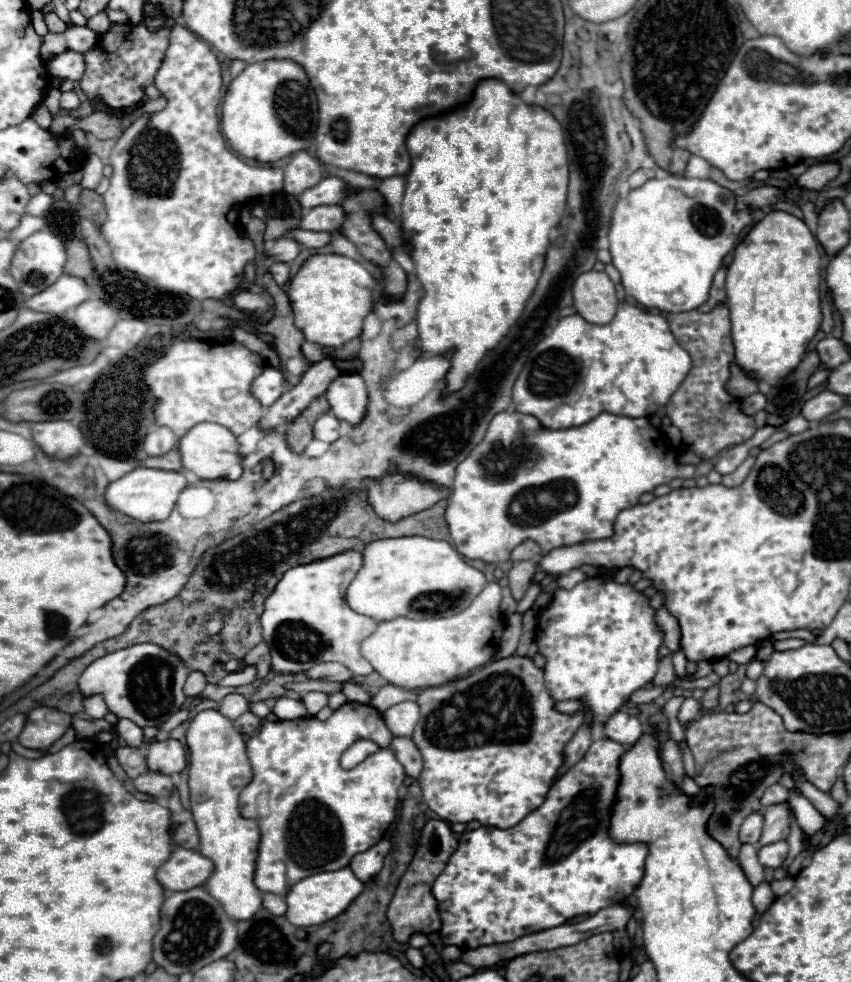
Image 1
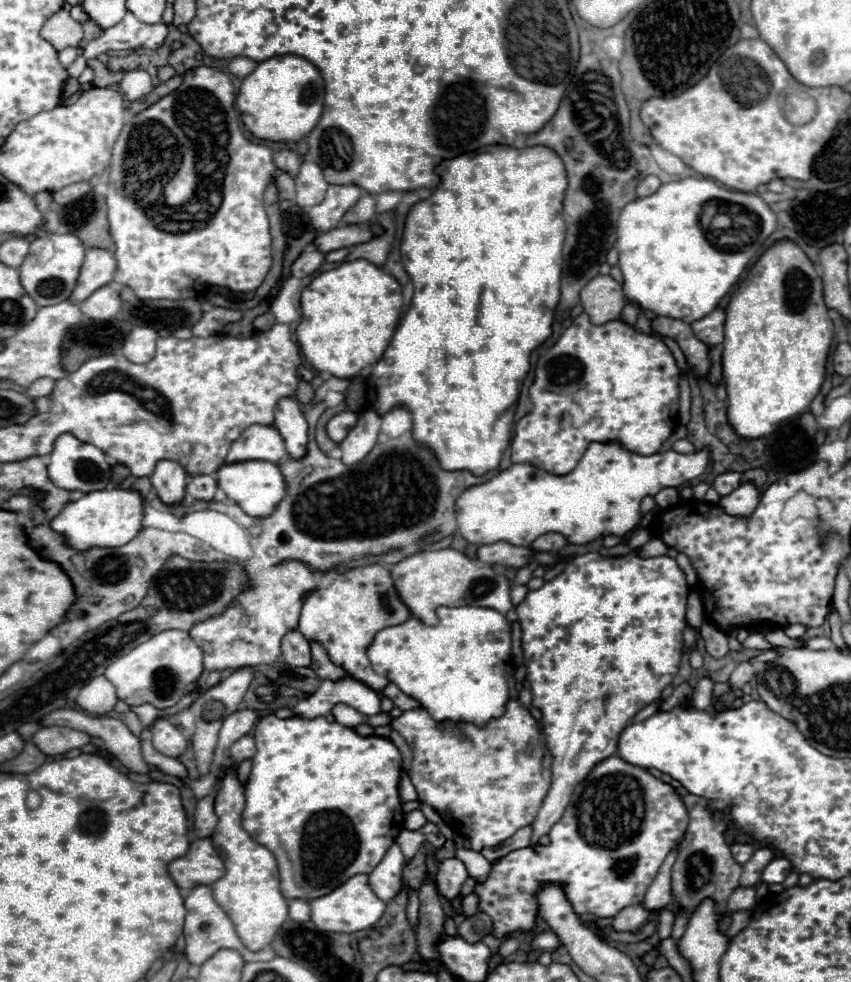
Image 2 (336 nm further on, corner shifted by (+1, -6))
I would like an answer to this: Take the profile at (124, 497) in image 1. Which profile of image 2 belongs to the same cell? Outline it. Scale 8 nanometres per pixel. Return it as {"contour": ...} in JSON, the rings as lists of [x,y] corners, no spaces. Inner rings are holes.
{"contour":[[[96,490],[84,494],[80,500],[70,502],[52,522],[50,526],[60,532],[66,542],[76,550],[88,550],[92,546],[114,548],[130,542],[142,530],[144,520],[144,498],[138,490]]]}

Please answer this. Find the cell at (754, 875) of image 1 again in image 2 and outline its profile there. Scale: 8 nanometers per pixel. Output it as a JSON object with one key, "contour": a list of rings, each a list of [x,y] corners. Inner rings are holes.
{"contour":[[[740,886],[728,898],[728,912],[736,910],[752,910],[756,906],[756,888]]]}

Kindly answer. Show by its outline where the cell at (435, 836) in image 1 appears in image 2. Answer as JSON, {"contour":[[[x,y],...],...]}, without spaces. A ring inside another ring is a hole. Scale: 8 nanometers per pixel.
{"contour":[[[448,858],[444,862],[440,862],[438,866],[438,874],[436,874],[436,886],[438,892],[444,898],[456,898],[460,894],[462,884],[468,878],[468,870],[464,866],[462,860],[458,858]]]}

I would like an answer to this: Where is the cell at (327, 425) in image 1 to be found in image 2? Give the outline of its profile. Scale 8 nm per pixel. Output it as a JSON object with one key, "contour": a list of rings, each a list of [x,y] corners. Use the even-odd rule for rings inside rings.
{"contour":[[[340,412],[340,414],[336,414],[334,418],[330,418],[328,420],[328,424],[326,424],[326,432],[328,432],[328,436],[334,440],[334,442],[342,442],[344,440],[344,436],[346,436],[346,432],[356,424],[356,414],[354,412]]]}

